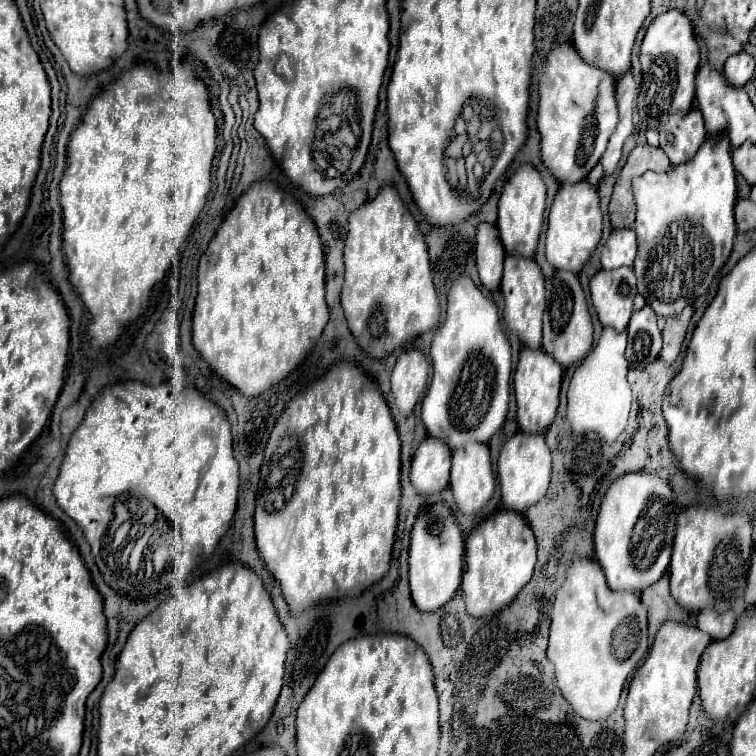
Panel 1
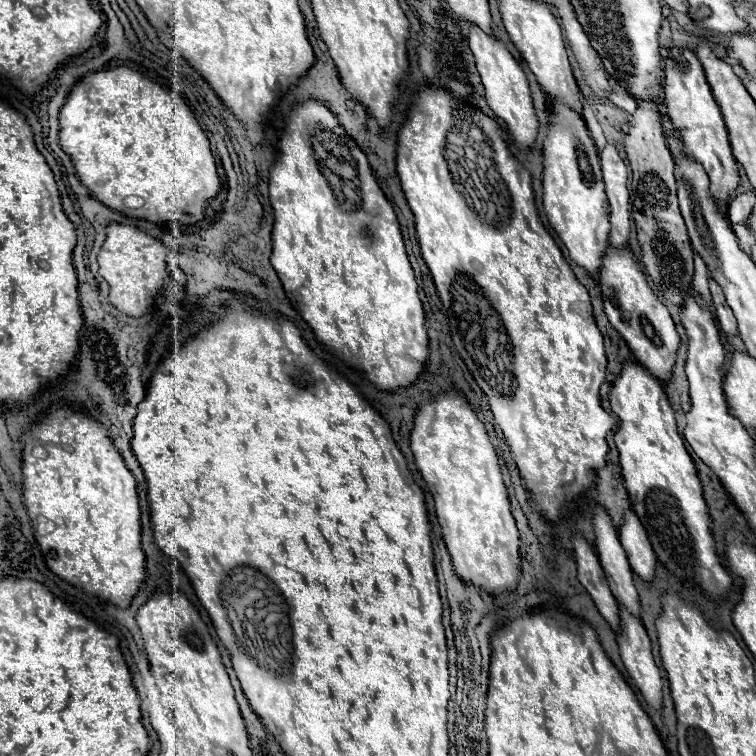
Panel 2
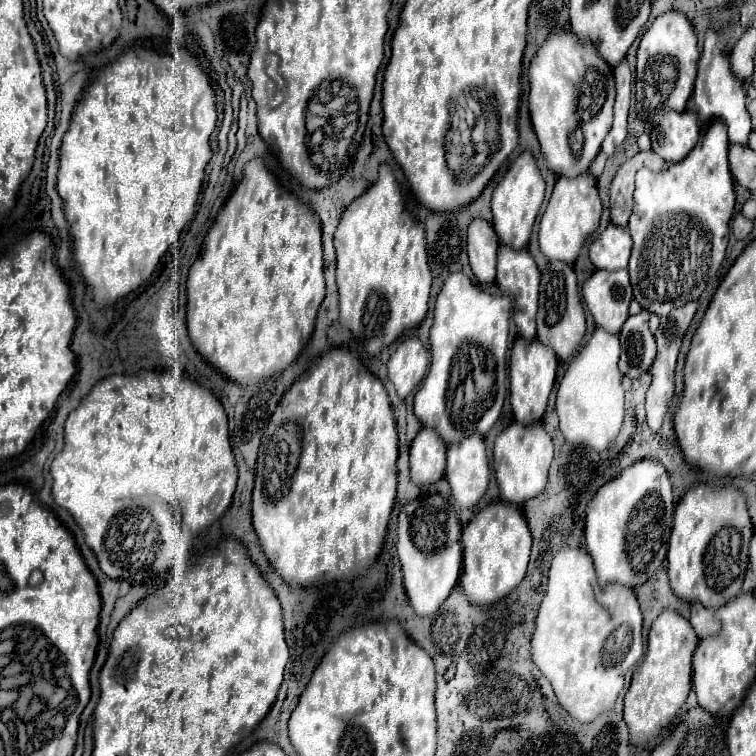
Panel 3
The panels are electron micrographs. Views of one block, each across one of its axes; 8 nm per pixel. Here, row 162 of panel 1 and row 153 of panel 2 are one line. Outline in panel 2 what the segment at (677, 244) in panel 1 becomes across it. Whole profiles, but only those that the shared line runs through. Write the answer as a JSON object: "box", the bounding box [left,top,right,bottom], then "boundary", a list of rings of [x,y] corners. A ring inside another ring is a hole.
{"box":[664,48,738,208],"boundary":[[[672,48],[670,56],[666,58],[666,78],[664,78],[664,106],[668,110],[670,122],[676,128],[678,140],[684,144],[684,154],[704,166],[710,176],[710,194],[718,208],[724,208],[738,182],[738,164],[732,156],[726,124],[720,114],[720,106],[716,104],[712,90],[706,82],[702,64],[698,62],[696,54],[688,48]]]}

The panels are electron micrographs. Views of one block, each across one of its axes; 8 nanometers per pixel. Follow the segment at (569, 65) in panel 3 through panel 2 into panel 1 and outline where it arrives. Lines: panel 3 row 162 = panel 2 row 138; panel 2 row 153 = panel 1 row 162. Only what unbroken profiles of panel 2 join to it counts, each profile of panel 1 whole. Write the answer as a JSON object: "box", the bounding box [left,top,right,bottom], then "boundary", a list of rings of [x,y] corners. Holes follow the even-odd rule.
{"box":[536,44,618,182],"boundary":[[[560,44],[554,46],[552,52],[546,56],[546,62],[542,66],[542,74],[538,78],[538,116],[536,126],[542,136],[542,162],[544,166],[560,180],[560,182],[580,182],[588,176],[588,172],[596,166],[600,156],[606,150],[608,138],[612,136],[616,124],[618,124],[618,112],[616,112],[616,78],[608,74],[606,70],[598,70],[596,66],[582,62],[580,54],[576,54],[572,44]],[[582,138],[588,138],[588,152],[584,154]]]}

